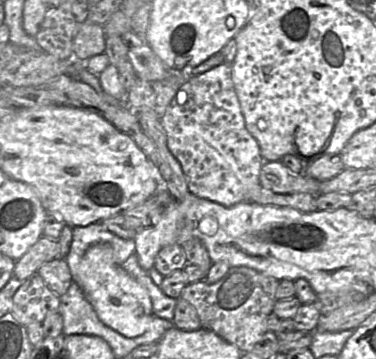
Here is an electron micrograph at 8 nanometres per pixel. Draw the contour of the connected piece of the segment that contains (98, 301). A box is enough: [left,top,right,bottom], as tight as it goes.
[73,244,155,338]

